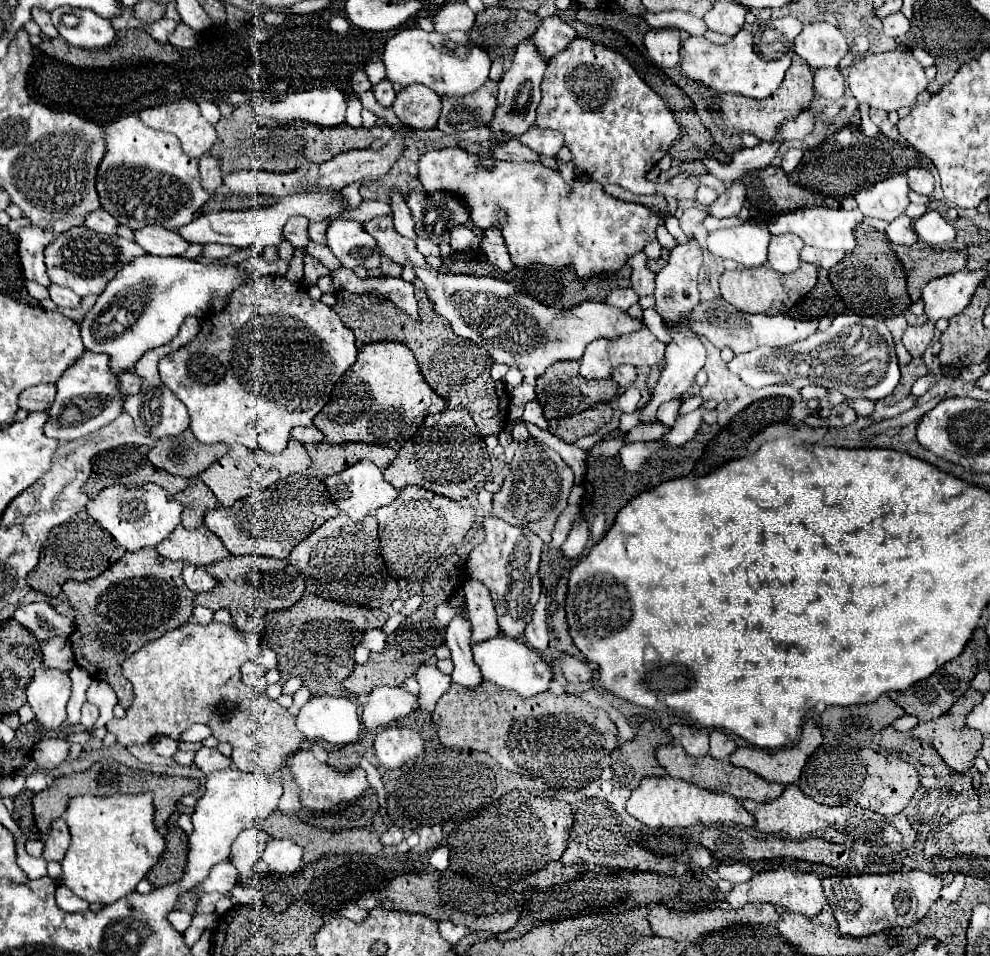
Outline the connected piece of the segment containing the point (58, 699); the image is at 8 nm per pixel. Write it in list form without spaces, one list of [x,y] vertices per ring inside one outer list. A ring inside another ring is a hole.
[[[42,668],[34,674],[26,694],[28,704],[36,712],[36,722],[44,730],[56,730],[66,722],[66,702],[70,698],[72,680],[66,670]]]

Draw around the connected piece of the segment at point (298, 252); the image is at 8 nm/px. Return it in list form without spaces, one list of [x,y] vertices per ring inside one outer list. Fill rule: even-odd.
[[[292,216],[286,226],[284,226],[284,238],[288,242],[292,242],[294,246],[294,258],[290,260],[290,264],[298,264],[298,266],[304,266],[304,256],[306,256],[306,244],[310,242],[308,238],[308,220],[302,220],[302,216]]]

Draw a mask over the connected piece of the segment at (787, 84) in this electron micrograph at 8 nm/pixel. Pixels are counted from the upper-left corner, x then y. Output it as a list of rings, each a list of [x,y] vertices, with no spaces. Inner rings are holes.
[[[794,54],[784,80],[772,96],[768,96],[764,100],[754,100],[754,98],[746,98],[746,96],[738,96],[738,94],[724,94],[722,112],[738,132],[754,134],[760,140],[774,140],[774,134],[778,132],[780,124],[794,120],[804,106],[810,105],[814,98],[813,77],[814,73],[810,66],[798,54]]]

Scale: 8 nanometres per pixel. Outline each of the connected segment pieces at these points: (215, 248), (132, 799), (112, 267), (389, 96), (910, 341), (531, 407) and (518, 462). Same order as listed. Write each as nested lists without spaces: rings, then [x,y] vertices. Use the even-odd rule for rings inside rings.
[[[209,243],[203,245],[202,256],[211,259],[221,259],[232,255],[239,249],[236,246]]]
[[[114,794],[114,796],[74,796],[68,800],[66,824],[72,834],[72,844],[62,860],[62,884],[76,896],[88,902],[112,904],[130,892],[158,862],[164,852],[164,838],[154,828],[154,806],[150,794]]]
[[[86,226],[70,228],[70,232],[60,234],[54,244],[46,246],[46,268],[48,276],[54,284],[66,286],[74,290],[78,296],[88,294],[100,294],[106,284],[116,276],[116,272],[122,270],[122,264],[128,264],[136,256],[144,256],[146,252],[134,242],[126,240],[118,234],[114,236],[102,236],[100,232],[90,232]]]
[[[382,80],[380,84],[376,84],[374,86],[374,96],[376,96],[376,100],[378,100],[380,106],[392,106],[392,102],[396,98],[392,82],[390,80]]]
[[[928,322],[928,324],[916,324],[904,332],[902,342],[906,350],[912,354],[912,358],[922,358],[926,346],[934,338],[934,328],[936,328],[934,322]]]
[[[536,400],[526,404],[524,414],[522,414],[522,420],[532,422],[532,424],[536,424],[536,426],[542,428],[542,430],[548,430],[548,422],[546,422],[546,418],[544,418],[544,414],[542,414],[542,408],[540,408],[540,404],[538,404]]]
[[[532,438],[520,442],[518,448],[520,450],[512,458],[510,474],[506,476],[502,490],[494,494],[492,516],[502,518],[512,526],[530,528],[548,546],[552,540],[550,534],[552,534],[554,522],[558,520],[562,510],[568,506],[566,500],[574,486],[574,474],[556,452],[544,448],[544,444],[538,444]]]

